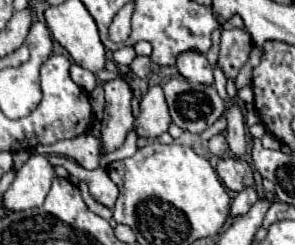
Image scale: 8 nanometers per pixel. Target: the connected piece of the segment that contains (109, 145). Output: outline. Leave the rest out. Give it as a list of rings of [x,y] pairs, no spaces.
[[[122,78],[104,84],[104,90],[106,90],[106,108],[100,128],[102,134],[100,142],[102,142],[102,154],[108,154],[124,144],[128,132],[134,128],[134,116],[130,106],[132,90]]]

